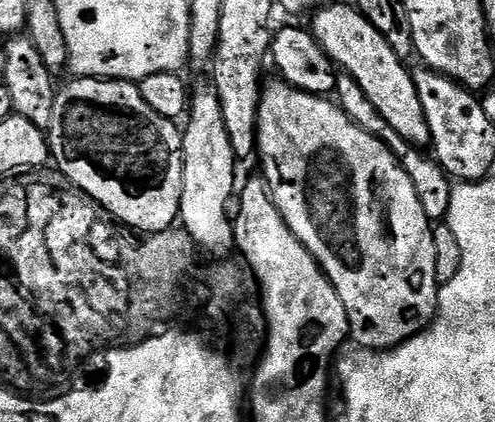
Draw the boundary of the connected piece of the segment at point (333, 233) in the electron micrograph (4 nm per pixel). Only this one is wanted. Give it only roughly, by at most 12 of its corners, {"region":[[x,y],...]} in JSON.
{"region":[[262,90],[261,177],[393,349],[439,307],[435,231],[390,147],[334,100]]}

